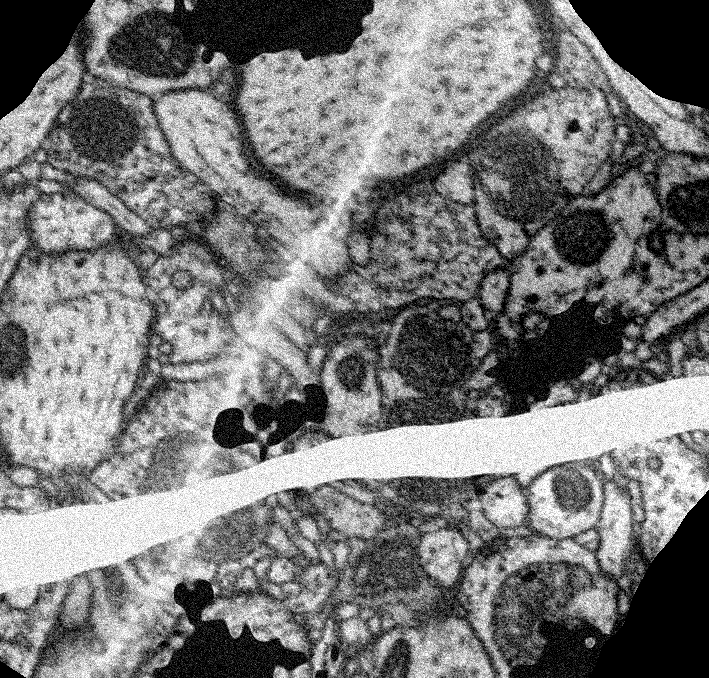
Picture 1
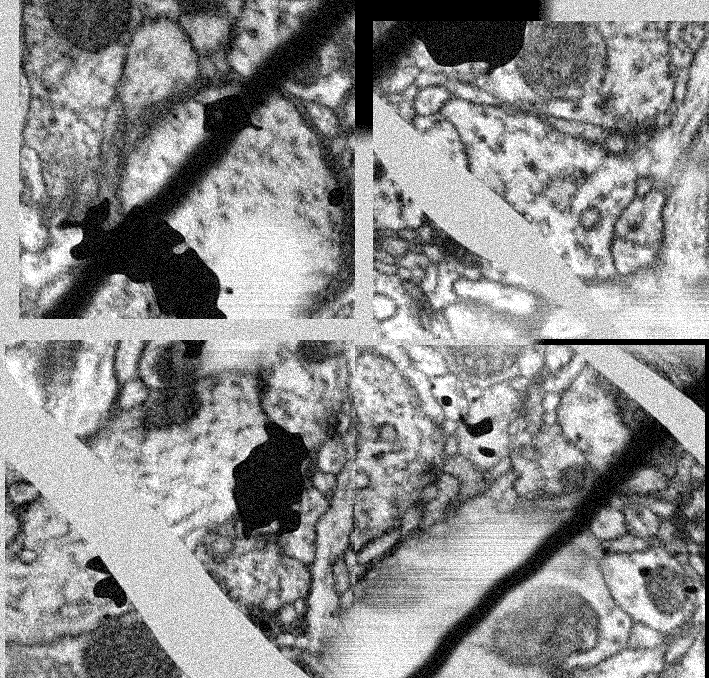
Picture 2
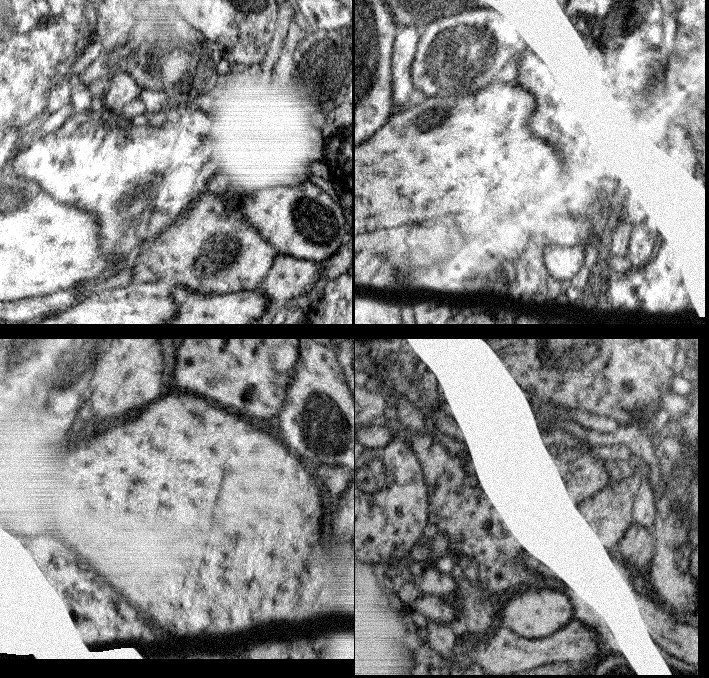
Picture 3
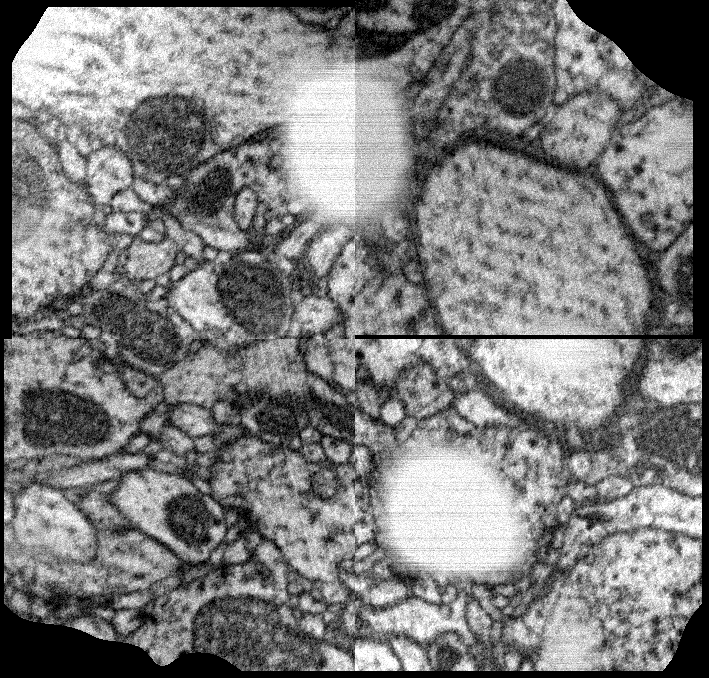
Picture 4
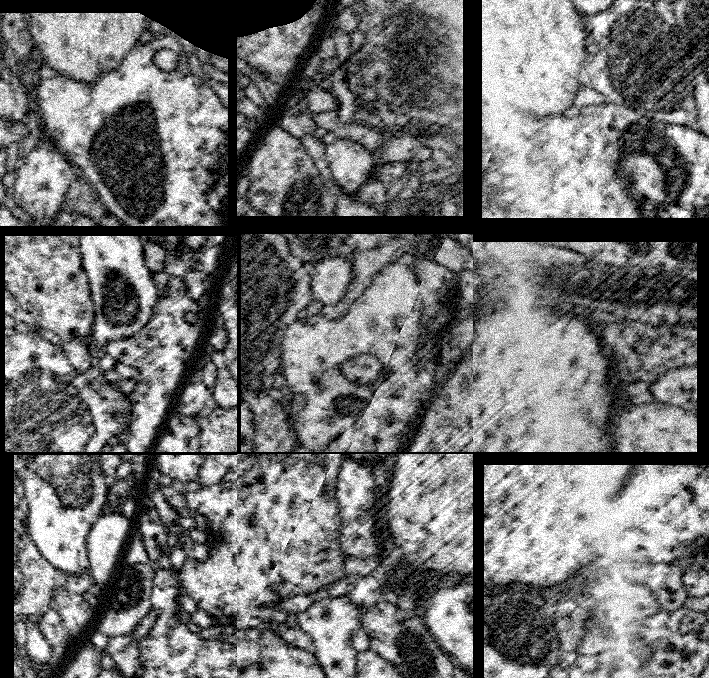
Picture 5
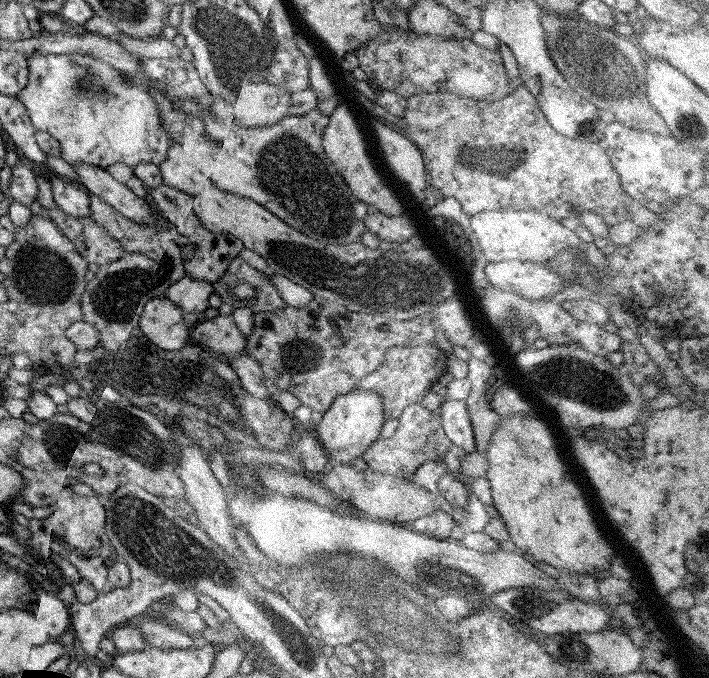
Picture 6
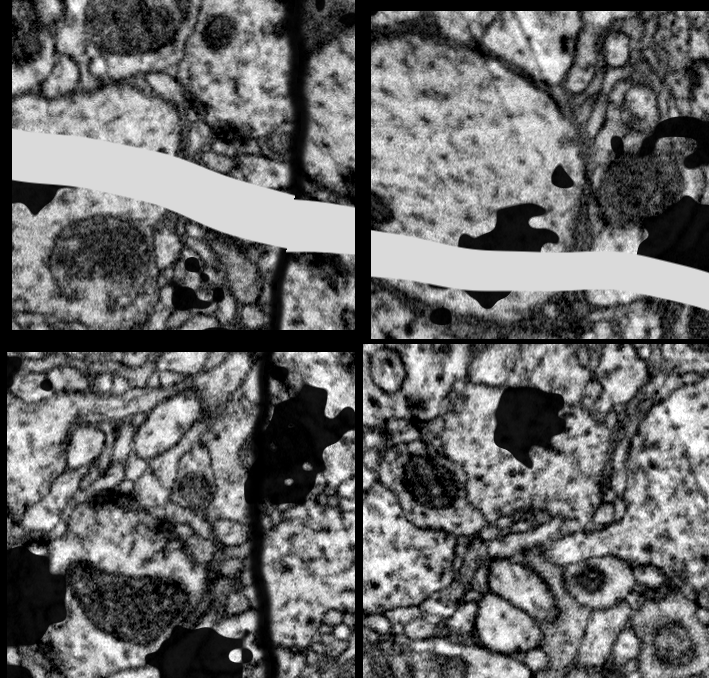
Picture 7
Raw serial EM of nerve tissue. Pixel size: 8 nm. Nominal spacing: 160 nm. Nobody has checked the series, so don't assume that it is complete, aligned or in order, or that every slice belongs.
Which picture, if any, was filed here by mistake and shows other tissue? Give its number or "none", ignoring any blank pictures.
6

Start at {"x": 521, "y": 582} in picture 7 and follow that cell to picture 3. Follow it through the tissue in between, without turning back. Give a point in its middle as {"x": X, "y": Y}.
{"x": 650, "y": 621}

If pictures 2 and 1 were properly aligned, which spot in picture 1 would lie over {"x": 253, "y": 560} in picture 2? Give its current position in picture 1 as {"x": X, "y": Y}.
{"x": 180, "y": 397}

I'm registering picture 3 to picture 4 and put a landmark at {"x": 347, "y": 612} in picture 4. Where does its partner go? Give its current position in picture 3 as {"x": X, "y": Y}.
{"x": 454, "y": 581}

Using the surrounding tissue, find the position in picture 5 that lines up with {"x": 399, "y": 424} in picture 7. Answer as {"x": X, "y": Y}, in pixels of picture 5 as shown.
{"x": 291, "y": 414}

